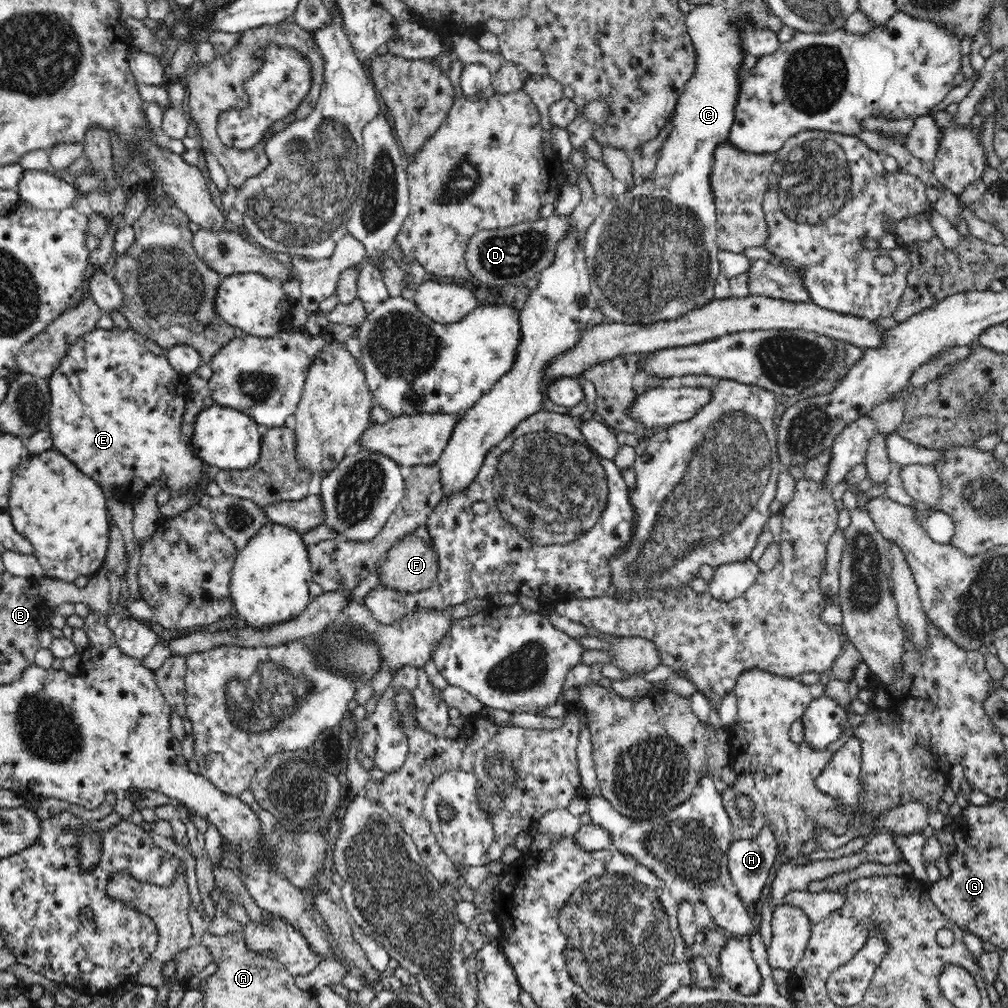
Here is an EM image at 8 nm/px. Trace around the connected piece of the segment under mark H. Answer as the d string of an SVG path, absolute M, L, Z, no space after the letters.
M763 828L756 838L732 841L728 858L736 892L746 909L750 908L760 900L772 866L780 860L772 829Z

